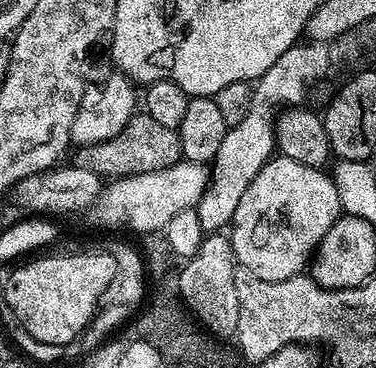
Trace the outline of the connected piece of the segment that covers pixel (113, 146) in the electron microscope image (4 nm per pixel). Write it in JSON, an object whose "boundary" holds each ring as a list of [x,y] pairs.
{"boundary":[[[146,112],[136,113],[120,132],[119,136],[98,145],[82,147],[75,158],[80,168],[93,171],[103,178],[149,173],[169,168],[182,159],[181,142],[176,131],[160,125]]]}

